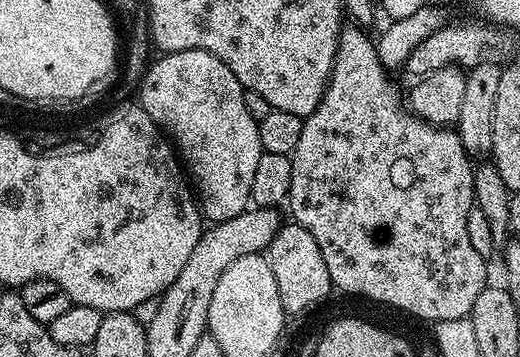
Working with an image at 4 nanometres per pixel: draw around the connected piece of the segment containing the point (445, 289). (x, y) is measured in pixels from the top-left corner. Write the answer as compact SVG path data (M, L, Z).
M354 24L342 27L339 36L339 53L335 55L335 66L331 69L331 80L323 94L321 104L311 115L303 119L301 140L289 156L293 164L293 184L289 184L289 196L286 205L291 206L290 217L301 228L305 228L317 240L321 256L325 256L325 268L329 268L331 285L336 291L344 290L347 294L364 294L375 302L384 302L395 310L404 310L415 318L424 318L428 324L441 320L457 320L470 315L477 296L489 284L487 278L488 263L475 251L469 240L469 212L475 206L475 166L473 159L465 152L458 133L446 126L434 126L423 122L405 105L405 98L390 82L387 67L381 64L376 43L367 36L368 31Z

